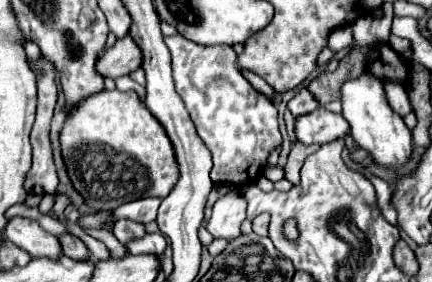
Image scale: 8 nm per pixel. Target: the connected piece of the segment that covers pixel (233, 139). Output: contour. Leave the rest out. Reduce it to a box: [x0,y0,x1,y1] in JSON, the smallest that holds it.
[164,35,283,184]

